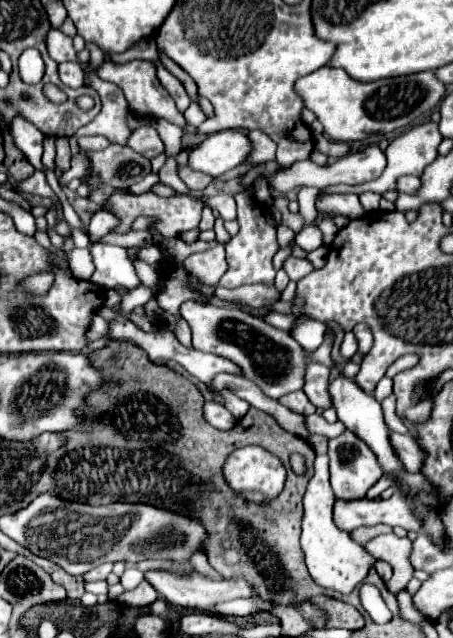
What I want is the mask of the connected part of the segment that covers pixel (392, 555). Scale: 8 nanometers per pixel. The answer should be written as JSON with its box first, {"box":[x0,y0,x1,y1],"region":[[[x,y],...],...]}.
{"box":[364,533,412,592],"region":[[[394,533],[378,536],[376,540],[370,540],[364,546],[376,560],[384,560],[388,564],[392,564],[394,568],[394,576],[388,580],[388,588],[390,592],[398,592],[404,590],[406,584],[412,580],[412,566],[408,562],[412,541],[407,538],[401,538]]]}

